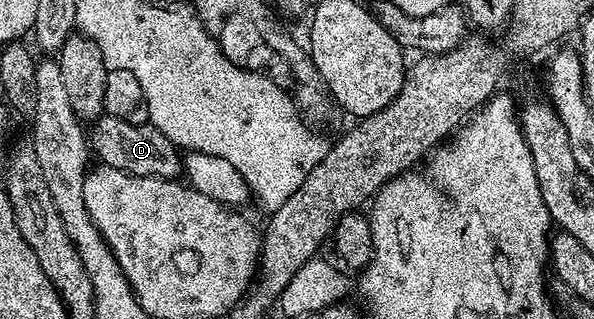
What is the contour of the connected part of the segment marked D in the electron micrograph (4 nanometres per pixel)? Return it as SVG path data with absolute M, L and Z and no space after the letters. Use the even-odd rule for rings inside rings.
M101 115L89 130L90 151L104 167L123 170L137 177L176 179L183 170L178 149L152 124L123 122L114 116Z

